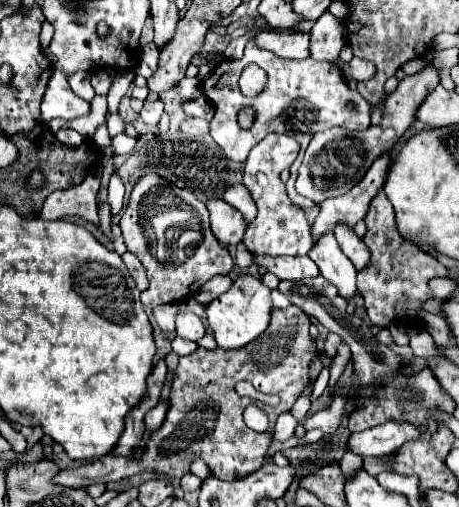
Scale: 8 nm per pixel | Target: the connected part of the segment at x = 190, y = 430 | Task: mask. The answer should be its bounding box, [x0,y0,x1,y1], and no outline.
[52,318,320,488]

